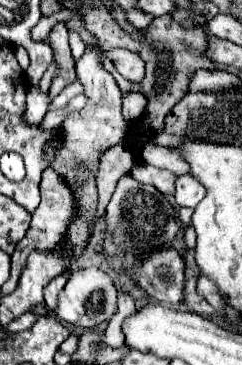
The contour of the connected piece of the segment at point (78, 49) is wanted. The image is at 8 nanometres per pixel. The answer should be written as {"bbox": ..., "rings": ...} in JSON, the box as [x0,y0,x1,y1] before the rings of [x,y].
{"bbox":[69,31,85,63],"rings":[[[71,31],[71,33],[69,33],[69,41],[71,41],[73,59],[75,59],[75,63],[77,63],[77,61],[81,59],[81,55],[85,53],[85,45],[83,45],[83,41],[81,41],[81,37],[79,37],[77,31]]]}

